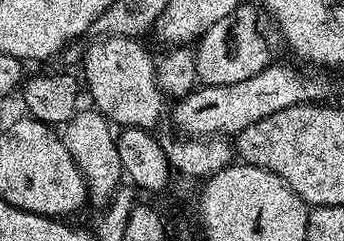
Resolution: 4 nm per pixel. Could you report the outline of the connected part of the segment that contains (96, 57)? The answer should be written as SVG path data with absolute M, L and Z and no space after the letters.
M107 35L104 37L97 37L92 40L94 43L90 45L86 51L83 51L83 63L85 59L85 79L83 75L83 83L87 88L87 95L93 98L92 106L96 110L100 111L106 119L109 120L110 124L120 125L122 128L126 127L141 127L146 129L153 129L157 122L161 119L161 110L164 109L165 103L167 107L166 96L161 94L161 91L157 87L157 78L155 77L155 59L154 56L149 56L149 51L144 47L144 42L138 41L137 39L128 39L127 37L119 37L118 35Z

